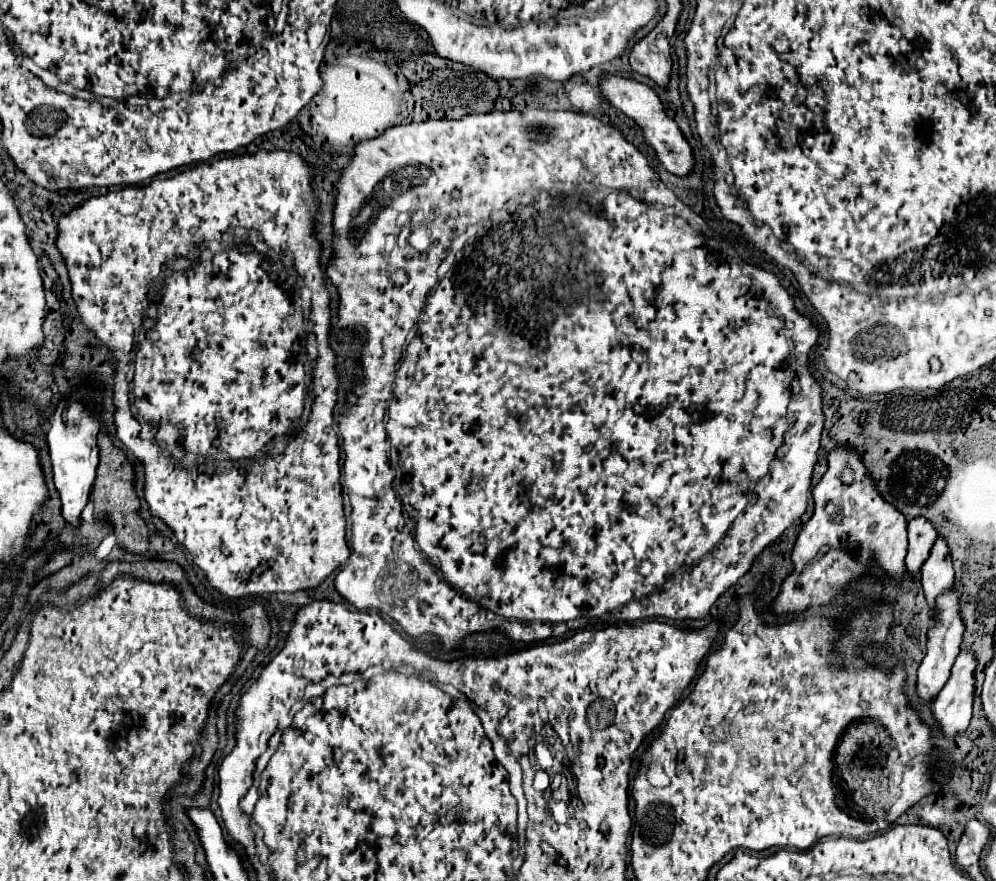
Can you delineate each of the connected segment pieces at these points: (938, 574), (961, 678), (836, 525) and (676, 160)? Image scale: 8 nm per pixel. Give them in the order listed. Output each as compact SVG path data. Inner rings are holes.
M938 535L938 539L932 545L932 553L928 555L928 561L924 561L920 569L922 587L926 593L926 599L930 605L934 605L936 597L944 591L948 591L954 583L954 569L952 569L952 557L950 549L944 541L944 537Z
M960 647L960 653L952 665L950 679L944 689L932 701L932 713L942 725L946 737L954 737L970 725L972 701L974 701L974 671L976 657L968 647Z
M842 445L830 451L828 471L824 473L820 483L812 489L812 495L814 495L814 515L802 527L792 551L794 573L782 583L780 595L772 605L774 611L778 613L806 609L810 605L828 605L832 599L838 597L838 591L844 587L844 583L856 583L856 577L860 577L872 563L880 565L894 577L902 577L902 573L906 571L904 557L908 549L906 541L908 521L896 507L892 507L892 503L880 497L876 483L872 483L872 477L866 465L862 465L856 449L852 449L850 445ZM846 461L854 469L852 485L842 485L838 479ZM824 545L836 547L832 547L828 553L822 555L820 549ZM852 549L858 549L860 553L852 555Z
M608 75L600 81L600 89L602 89L602 95L616 107L620 109L626 117L634 119L642 131L644 131L644 139L654 147L660 163L674 175L678 177L686 177L690 175L690 171L694 169L696 165L696 159L694 159L694 151L692 147L688 145L688 141L684 139L682 131L678 129L678 125L664 113L664 107L662 107L662 101L660 97L656 95L654 89L650 89L648 85L644 83L638 83L634 79L624 79L624 77L614 77L614 75Z

